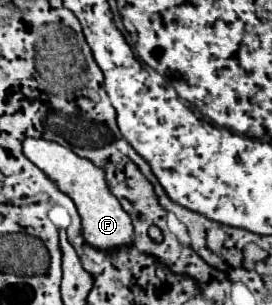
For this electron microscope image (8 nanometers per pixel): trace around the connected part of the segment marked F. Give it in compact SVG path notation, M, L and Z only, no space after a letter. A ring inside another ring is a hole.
M25 139L23 153L41 171L45 171L47 177L53 179L63 193L67 193L75 201L77 211L83 221L83 237L91 247L101 249L101 251L111 251L111 249L131 243L131 237L133 237L131 217L123 211L117 197L109 191L105 171L101 167L93 165L85 157L79 157L69 147L63 147L47 139Z

